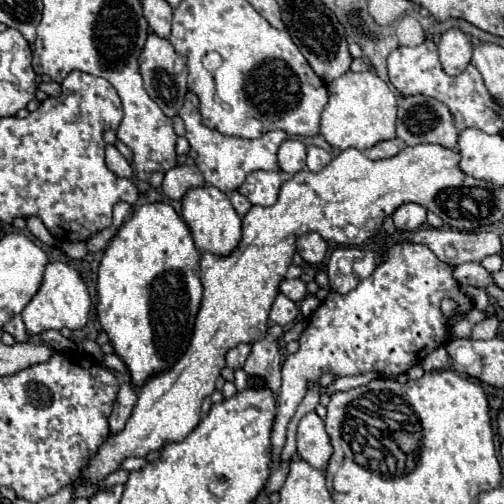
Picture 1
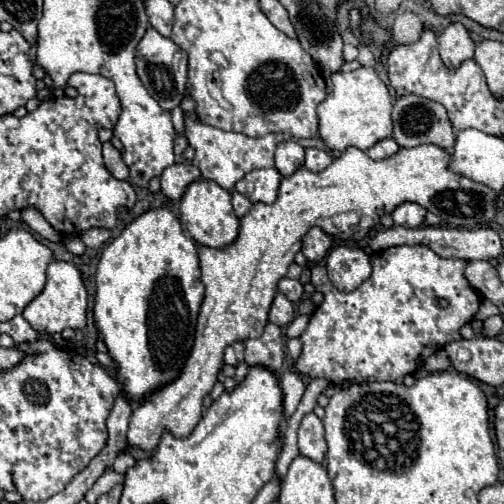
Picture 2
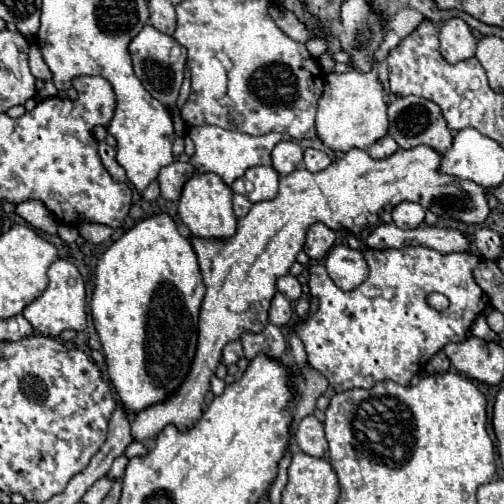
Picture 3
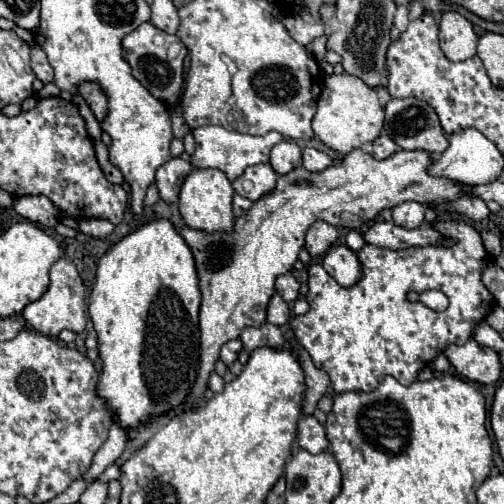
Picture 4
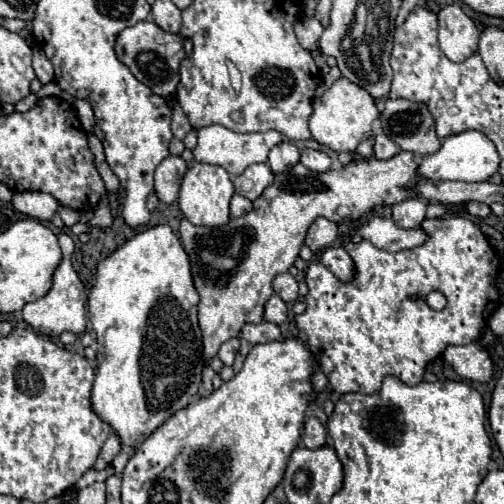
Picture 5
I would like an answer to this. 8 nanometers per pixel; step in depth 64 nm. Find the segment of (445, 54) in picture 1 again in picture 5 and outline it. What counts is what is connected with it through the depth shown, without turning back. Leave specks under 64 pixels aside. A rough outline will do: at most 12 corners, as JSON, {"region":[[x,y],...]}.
{"region":[[458,4],[438,12],[440,48],[452,62],[478,50],[480,32]]}

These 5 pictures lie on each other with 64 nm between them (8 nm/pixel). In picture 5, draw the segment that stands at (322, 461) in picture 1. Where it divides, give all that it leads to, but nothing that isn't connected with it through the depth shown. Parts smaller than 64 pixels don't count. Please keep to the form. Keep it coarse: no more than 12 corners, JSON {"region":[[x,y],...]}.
{"region":[[316,416],[304,420],[302,444],[322,448],[326,444],[326,428]]}

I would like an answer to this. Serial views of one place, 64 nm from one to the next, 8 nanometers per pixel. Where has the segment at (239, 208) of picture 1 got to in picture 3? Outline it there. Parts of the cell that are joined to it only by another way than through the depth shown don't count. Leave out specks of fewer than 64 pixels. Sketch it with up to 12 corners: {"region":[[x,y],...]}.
{"region":[[234,194],[234,214],[246,216],[252,202]]}

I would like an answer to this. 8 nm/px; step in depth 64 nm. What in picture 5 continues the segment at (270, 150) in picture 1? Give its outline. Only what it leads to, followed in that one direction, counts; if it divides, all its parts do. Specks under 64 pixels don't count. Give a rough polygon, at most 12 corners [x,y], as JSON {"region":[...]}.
{"region":[[220,124],[198,130],[194,160],[238,176],[266,162],[284,140],[276,130],[236,134]]}

